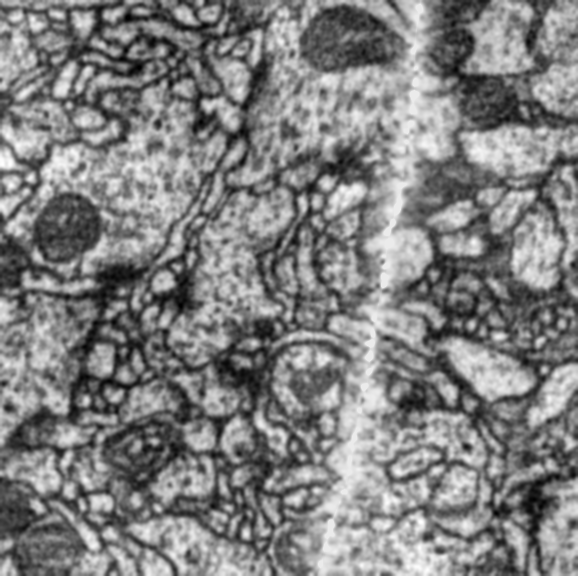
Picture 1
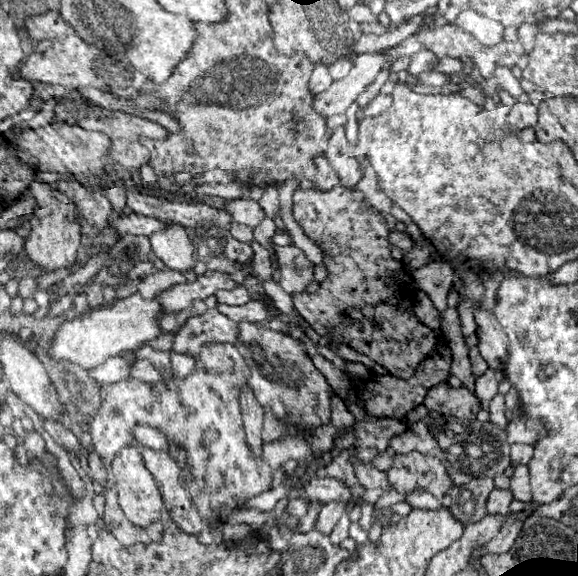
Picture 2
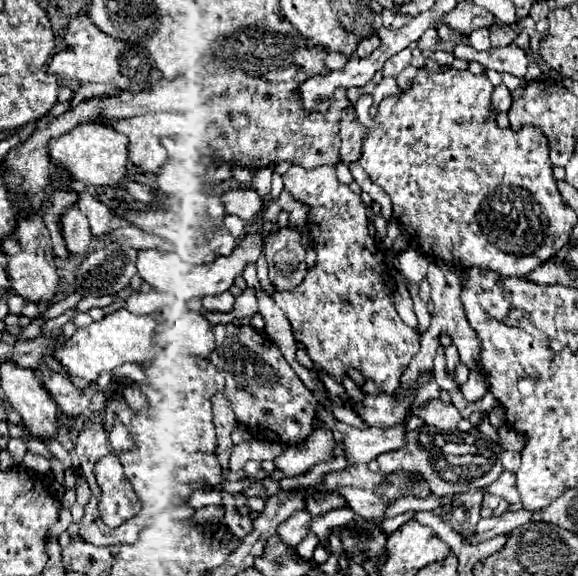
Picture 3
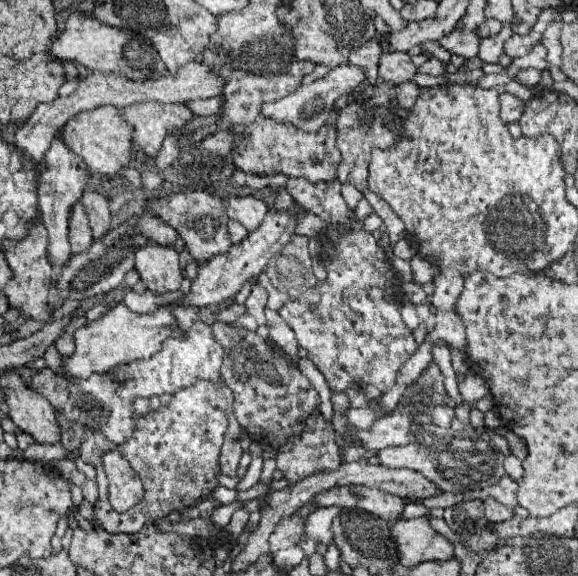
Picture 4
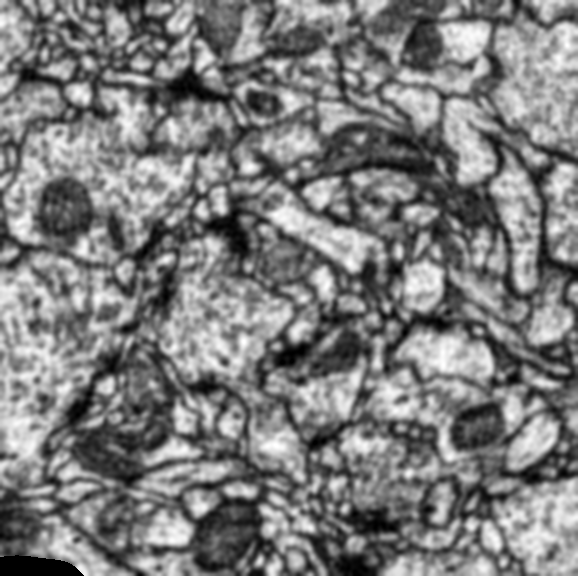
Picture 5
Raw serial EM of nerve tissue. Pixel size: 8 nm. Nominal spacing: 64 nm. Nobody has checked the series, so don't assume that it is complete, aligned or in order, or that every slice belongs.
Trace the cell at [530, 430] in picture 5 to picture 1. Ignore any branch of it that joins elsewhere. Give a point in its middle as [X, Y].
[551, 398]

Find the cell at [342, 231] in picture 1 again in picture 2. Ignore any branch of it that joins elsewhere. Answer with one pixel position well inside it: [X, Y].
[239, 231]

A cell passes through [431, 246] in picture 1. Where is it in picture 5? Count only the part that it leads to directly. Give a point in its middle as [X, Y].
[424, 289]

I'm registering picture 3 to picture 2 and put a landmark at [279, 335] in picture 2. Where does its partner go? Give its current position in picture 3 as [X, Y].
[258, 342]

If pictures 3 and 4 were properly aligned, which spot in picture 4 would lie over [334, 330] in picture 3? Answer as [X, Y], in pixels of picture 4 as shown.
[335, 338]

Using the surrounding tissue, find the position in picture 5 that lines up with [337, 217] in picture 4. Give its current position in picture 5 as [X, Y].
[230, 215]

